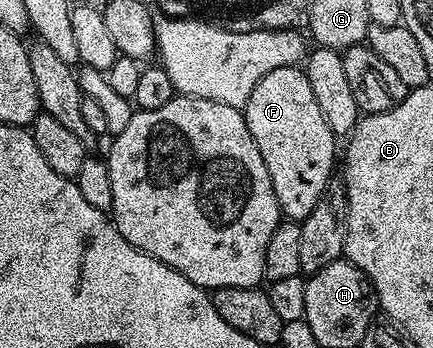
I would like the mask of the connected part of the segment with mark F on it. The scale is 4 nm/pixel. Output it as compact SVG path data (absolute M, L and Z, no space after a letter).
M300 66L272 69L255 89L251 89L243 114L263 157L263 165L267 165L282 216L289 221L305 219L334 176L335 136L327 121L323 121L323 113L319 113L319 104L315 101L315 93L311 93L304 70Z

